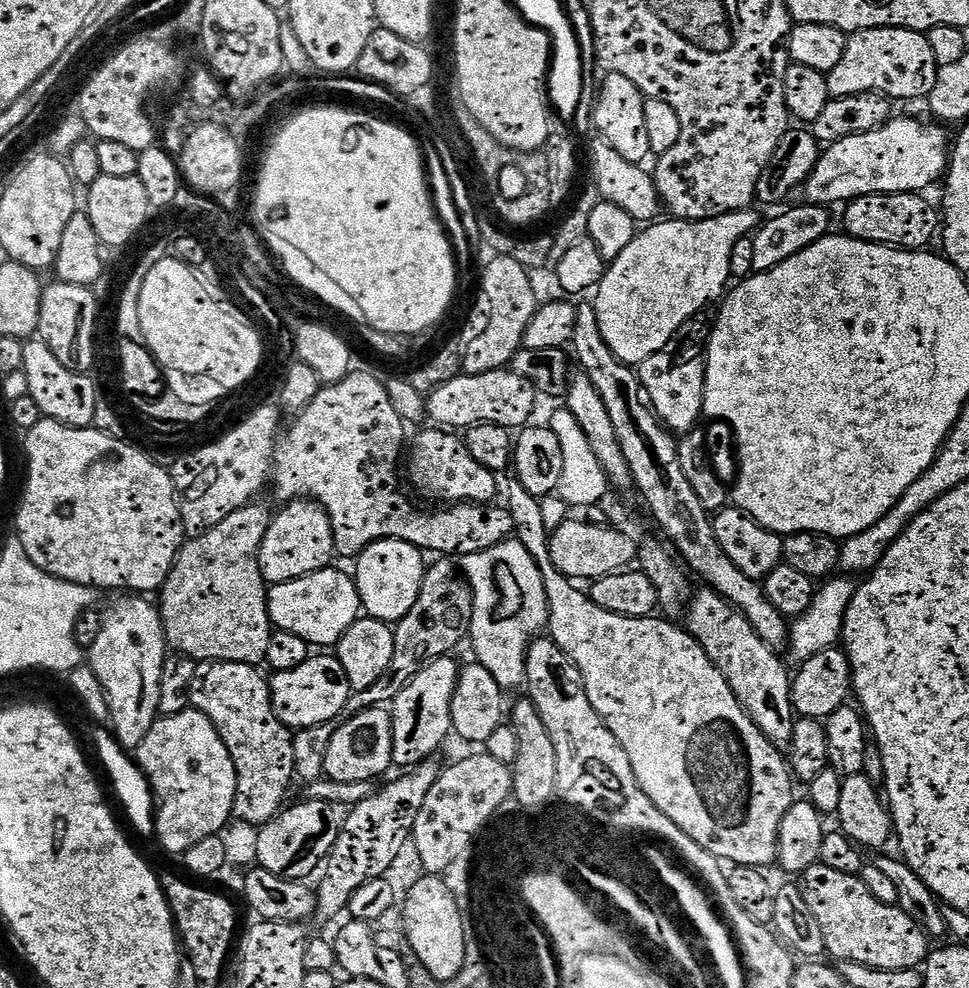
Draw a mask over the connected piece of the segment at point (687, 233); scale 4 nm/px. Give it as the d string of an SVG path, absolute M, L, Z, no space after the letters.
M671 218L649 223L643 230L637 231L634 242L630 242L630 246L626 246L626 250L622 250L622 254L618 254L618 258L607 265L600 287L595 289L594 303L598 314L598 326L602 326L602 338L606 338L606 346L610 346L610 350L623 364L631 364L633 366L644 364L646 358L658 354L658 350L662 350L666 346L666 342L670 342L674 338L674 334L678 334L678 330L691 316L701 315L705 311L704 307L707 304L714 303L713 305L715 305L725 295L726 289L729 287L728 280L731 281L733 279L733 274L730 270L730 254L734 254L734 239L704 240L704 236L708 236L712 232L710 225L711 223L708 222L674 220Z

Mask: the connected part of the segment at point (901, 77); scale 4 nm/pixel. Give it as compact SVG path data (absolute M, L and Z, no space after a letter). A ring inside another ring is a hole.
M871 28L853 32L848 36L842 62L838 62L838 66L827 73L828 95L835 98L877 92L893 102L923 101L934 90L939 69L940 65L934 58L934 50L930 50L925 33L909 28Z

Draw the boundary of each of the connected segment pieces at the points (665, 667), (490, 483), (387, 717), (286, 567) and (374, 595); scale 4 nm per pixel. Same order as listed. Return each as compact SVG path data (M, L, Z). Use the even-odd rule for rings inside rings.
M515 478L509 479L508 485L503 485L502 496L504 494L506 501L506 507L509 512L512 513L514 518L514 536L515 539L520 541L522 546L526 546L526 550L530 550L530 558L534 558L534 562L538 566L538 570L542 574L542 582L546 586L546 598L548 599L548 627L547 631L550 633L551 640L561 648L565 654L574 662L574 666L578 666L578 670L582 674L584 679L584 685L586 686L586 694L590 698L590 706L594 706L594 710L598 710L598 714L606 722L608 729L614 734L614 738L618 738L618 742L622 746L622 750L626 750L626 758L630 758L630 766L634 766L634 778L638 778L638 786L642 786L642 790L648 796L654 796L654 788L658 788L658 752L660 752L660 764L664 764L664 738L670 738L674 740L674 734L676 734L676 742L680 742L680 750L686 750L690 738L694 736L696 730L700 728L706 728L708 724L714 724L714 722L720 722L718 724L718 730L712 730L712 748L708 748L708 760L704 756L704 768L700 768L702 772L698 776L708 776L704 780L710 780L712 784L712 816L714 816L714 824L704 824L704 828L694 828L694 842L698 842L698 846L702 846L702 850L710 850L710 854L714 854L722 862L727 862L732 866L750 867L756 869L767 869L767 864L775 865L778 860L777 852L779 850L778 838L780 834L780 827L782 826L782 818L786 818L786 814L790 810L790 806L794 803L794 795L792 796L792 780L794 781L793 773L790 771L790 764L787 759L784 760L782 757L781 749L776 748L767 738L762 734L762 730L758 730L758 726L752 721L747 714L744 712L744 707L738 702L738 698L730 690L730 686L726 682L726 678L722 678L722 674L714 666L714 662L710 662L710 658L706 654L706 650L702 650L700 643L692 637L691 632L685 630L683 627L675 628L673 621L668 618L653 618L652 616L643 616L642 618L630 618L629 616L623 616L622 614L610 614L610 610L602 610L602 606L598 606L593 602L591 595L587 591L584 592L583 587L574 586L573 581L569 580L566 574L562 574L558 570L558 566L554 566L554 562L550 558L550 546L548 545L548 537L550 535L550 523L544 517L544 508L539 499L530 495L526 490L526 486L522 486L522 482ZM726 746L736 746L736 748L742 748L742 750L736 750L736 766L730 766L730 764L724 764L724 756L730 756L726 754ZM738 780L740 784L740 798L726 798L722 796L722 790L726 790L728 786L726 784L734 784Z
M429 428L420 433L410 448L410 478L420 490L440 499L443 503L491 503L498 494L497 475L479 466L470 454L467 443L451 431Z
M387 707L364 708L337 729L324 752L323 775L327 779L334 782L376 782L387 768L393 767L394 730L392 713Z
M293 500L285 503L284 508L272 517L272 524L266 530L264 541L260 547L260 569L269 585L281 584L302 578L306 574L314 574L318 570L329 567L336 556L336 543L332 533L330 518L314 500Z
M379 540L355 557L354 564L360 606L371 619L383 620L392 626L410 614L410 606L418 602L418 590L422 590L422 578L426 571L426 556L421 549L401 540Z

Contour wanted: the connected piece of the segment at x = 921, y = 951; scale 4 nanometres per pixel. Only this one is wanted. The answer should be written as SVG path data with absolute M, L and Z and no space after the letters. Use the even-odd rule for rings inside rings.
M819 863L810 866L802 873L799 885L806 898L806 906L810 906L810 914L814 914L814 918L818 918L818 926L822 926L824 946L827 955L833 961L849 960L878 970L920 968L927 961L930 955L928 933L920 927L920 923L910 918L910 914L903 912L896 904L887 904L874 898L874 894L860 876L842 874L838 870L830 870L830 866Z

